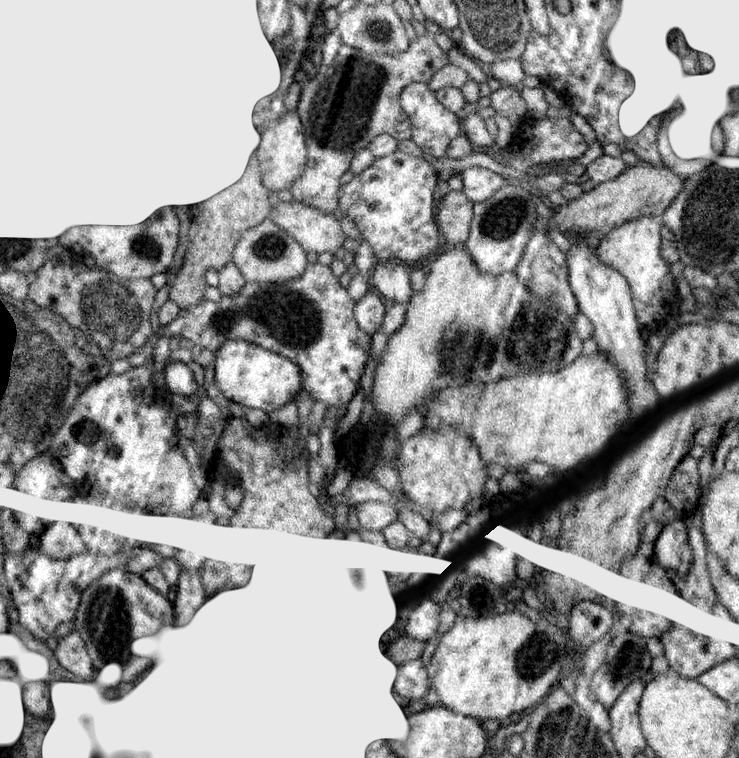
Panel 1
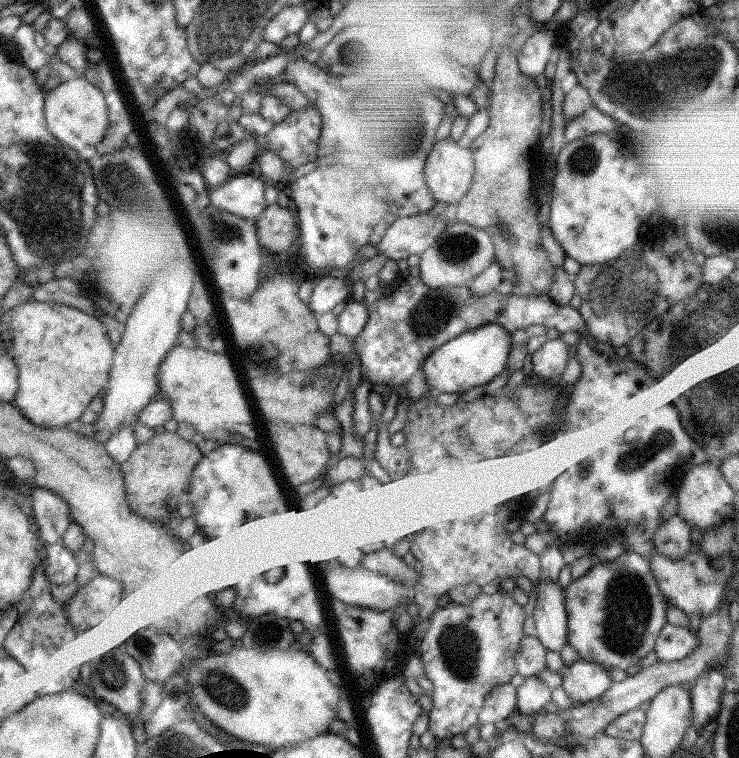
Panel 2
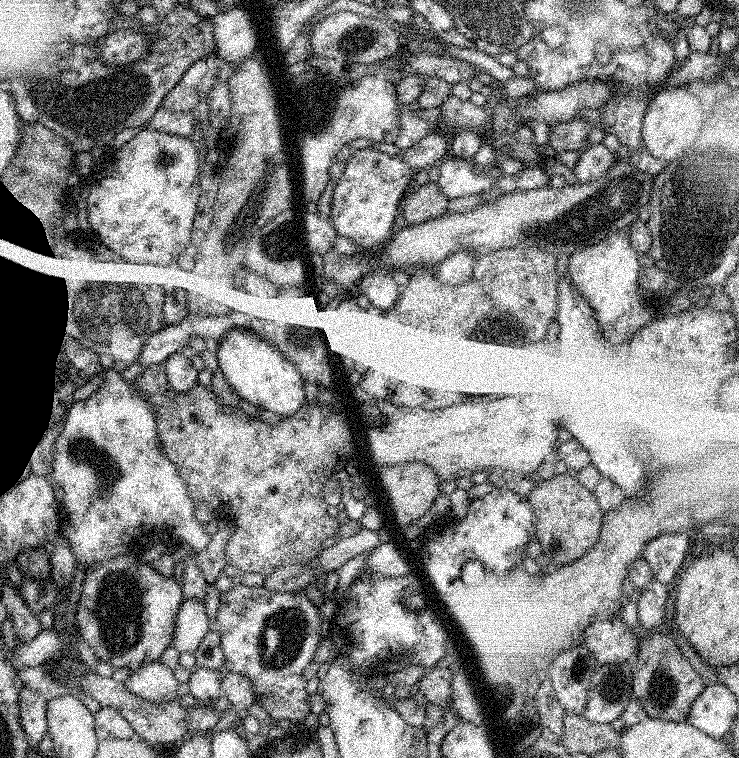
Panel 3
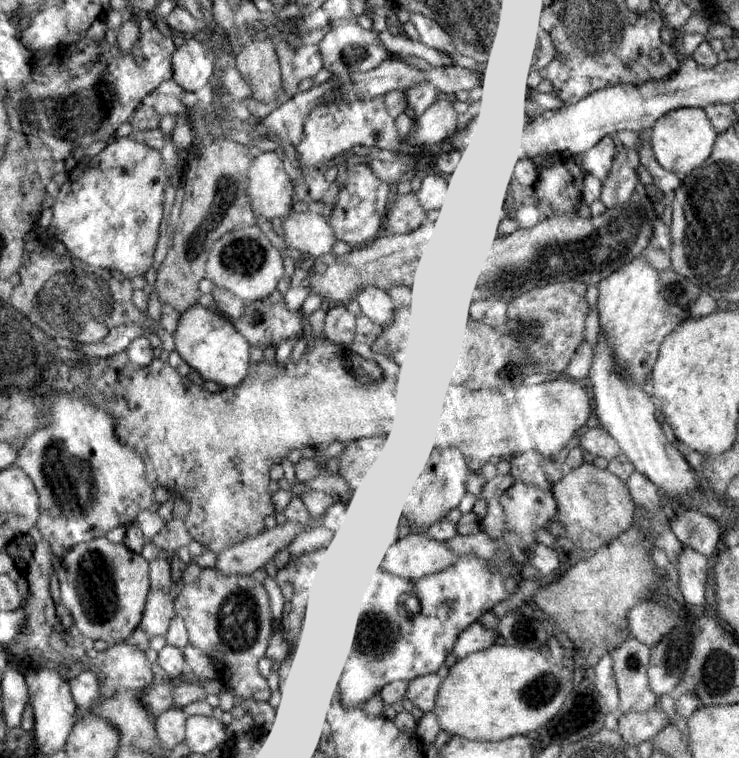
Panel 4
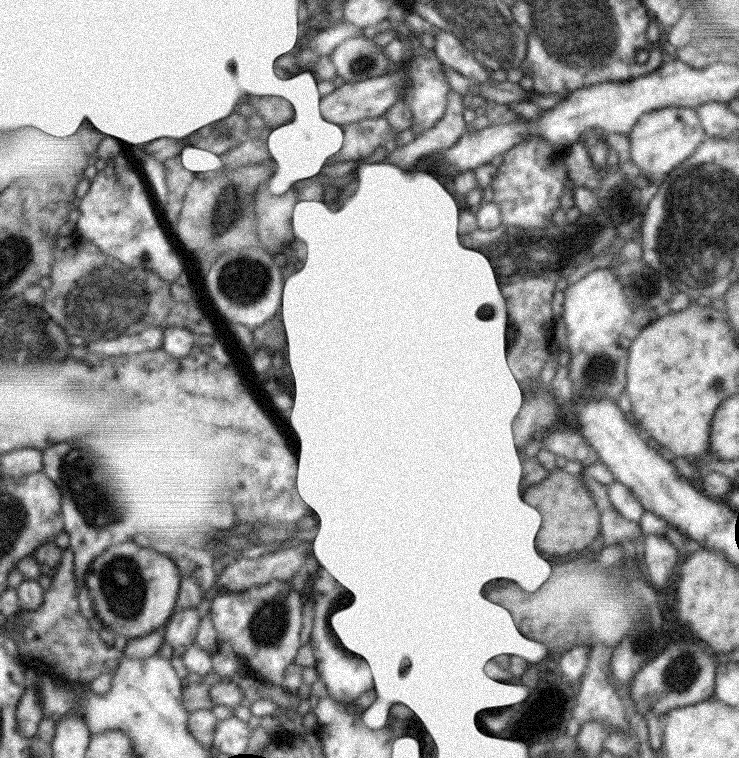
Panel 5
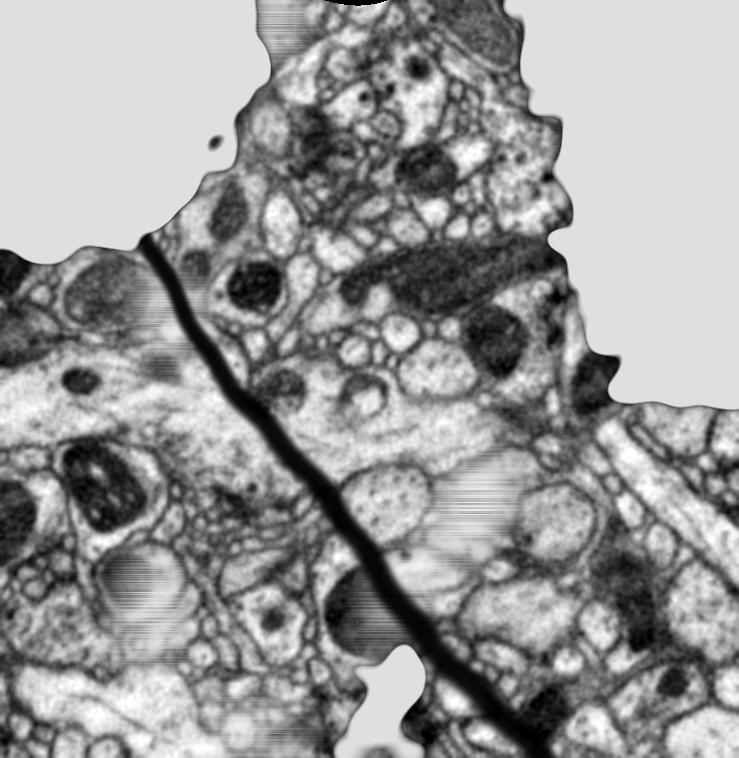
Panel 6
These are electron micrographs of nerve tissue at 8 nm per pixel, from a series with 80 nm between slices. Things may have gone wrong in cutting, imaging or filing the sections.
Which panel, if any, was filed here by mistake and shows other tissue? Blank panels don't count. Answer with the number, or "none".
none

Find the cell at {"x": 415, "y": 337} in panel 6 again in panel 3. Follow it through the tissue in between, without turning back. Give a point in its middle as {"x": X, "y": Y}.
{"x": 379, "y": 286}

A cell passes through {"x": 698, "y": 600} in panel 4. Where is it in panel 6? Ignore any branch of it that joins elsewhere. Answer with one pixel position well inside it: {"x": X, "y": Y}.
{"x": 661, "y": 542}

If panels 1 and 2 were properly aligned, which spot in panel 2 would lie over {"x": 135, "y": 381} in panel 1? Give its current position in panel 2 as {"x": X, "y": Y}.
{"x": 599, "y": 367}

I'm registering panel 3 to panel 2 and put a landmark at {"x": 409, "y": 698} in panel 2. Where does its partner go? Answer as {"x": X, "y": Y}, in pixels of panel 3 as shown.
{"x": 333, "y": 674}

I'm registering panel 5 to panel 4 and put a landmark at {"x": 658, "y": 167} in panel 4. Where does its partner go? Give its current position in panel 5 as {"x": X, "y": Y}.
{"x": 638, "y": 165}

